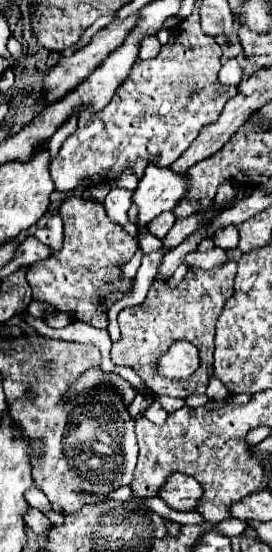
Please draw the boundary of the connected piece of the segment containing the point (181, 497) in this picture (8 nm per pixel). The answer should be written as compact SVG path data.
M172 473L158 493L158 497L174 511L194 511L196 501L200 501L202 495L202 485L186 473Z

